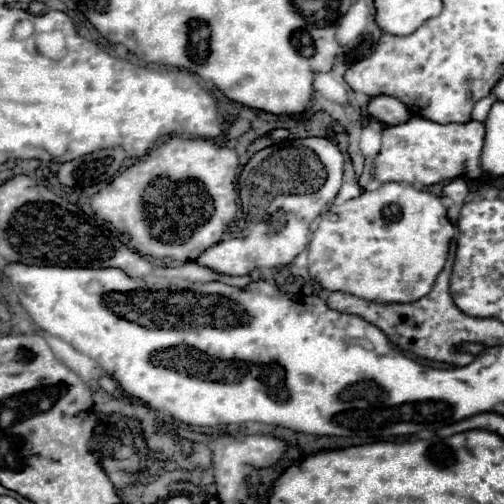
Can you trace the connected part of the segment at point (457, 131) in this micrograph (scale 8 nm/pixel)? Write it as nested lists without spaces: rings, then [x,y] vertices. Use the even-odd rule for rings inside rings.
[[[412,116],[408,122],[390,126],[382,132],[382,148],[374,158],[374,178],[378,182],[418,182],[430,186],[442,180],[454,180],[460,174],[478,178],[480,150],[484,140],[484,124],[436,124],[432,120]]]

